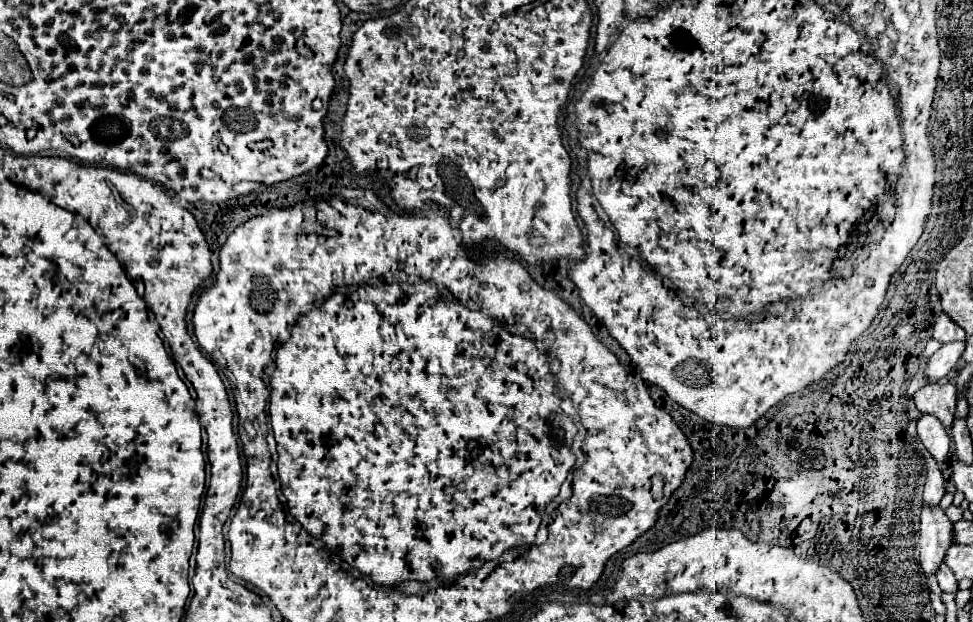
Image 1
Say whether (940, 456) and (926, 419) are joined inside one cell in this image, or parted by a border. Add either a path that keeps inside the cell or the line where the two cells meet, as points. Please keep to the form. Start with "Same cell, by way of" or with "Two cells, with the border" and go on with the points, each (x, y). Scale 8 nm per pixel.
Same cell, by way of (939, 437)

